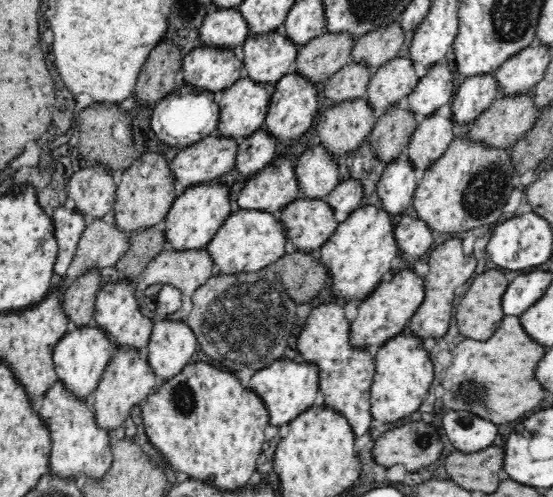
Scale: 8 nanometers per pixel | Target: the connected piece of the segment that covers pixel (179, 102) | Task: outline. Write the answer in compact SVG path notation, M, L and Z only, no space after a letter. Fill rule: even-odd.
M185 85L175 88L166 98L160 99L150 112L150 128L153 133L163 144L176 147L178 152L191 147L203 138L215 135L220 113L214 94Z

